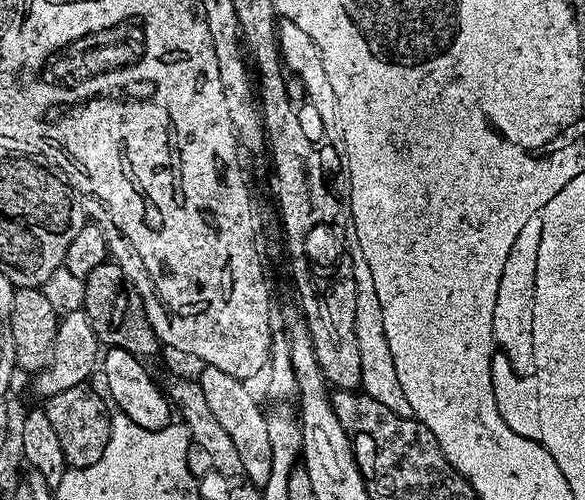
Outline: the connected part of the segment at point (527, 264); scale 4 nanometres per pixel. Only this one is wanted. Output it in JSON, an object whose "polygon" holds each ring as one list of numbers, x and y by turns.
{"polygon":[[540,213,531,215,531,219,525,223,515,235,511,243,511,251,507,251,507,263,503,263,503,279,499,279,499,295,495,295,495,311,491,331,493,332,494,346,507,355,507,363,518,371,533,369,533,340,531,339,531,315,533,314,533,296,535,295,535,263,539,263,539,247,537,242,543,231,543,219]]}

